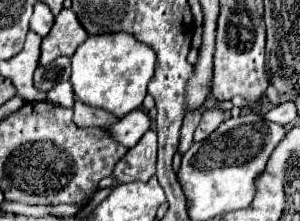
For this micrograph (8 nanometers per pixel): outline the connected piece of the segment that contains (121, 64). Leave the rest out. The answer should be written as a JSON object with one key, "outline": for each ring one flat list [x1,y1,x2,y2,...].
{"outline":[[126,32,88,36,71,57,72,73,70,82,74,94,88,106,104,108,116,118,124,118,128,112,142,106,146,96,146,84,154,74,156,52,138,44]]}

